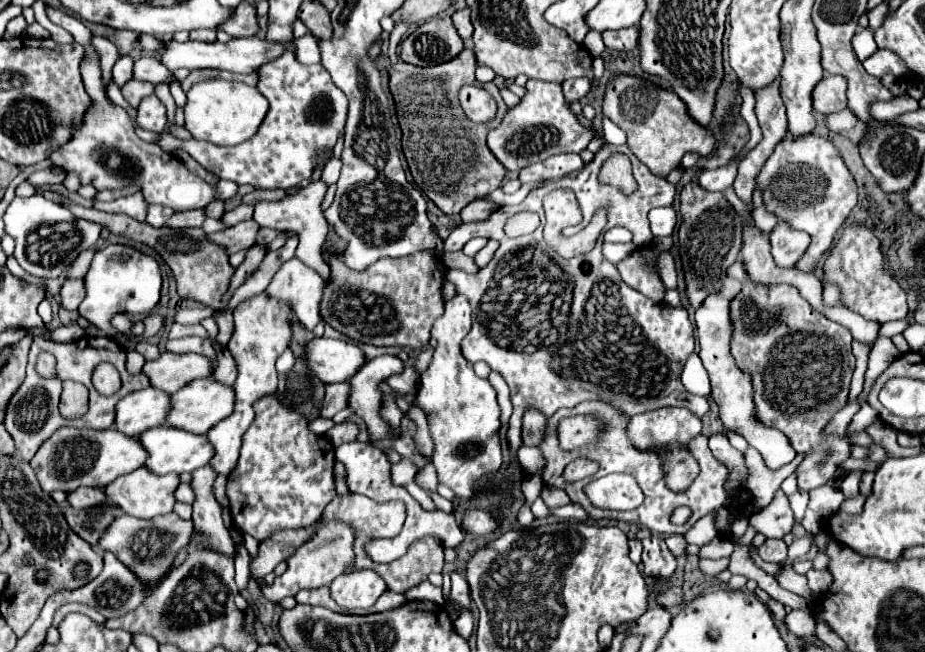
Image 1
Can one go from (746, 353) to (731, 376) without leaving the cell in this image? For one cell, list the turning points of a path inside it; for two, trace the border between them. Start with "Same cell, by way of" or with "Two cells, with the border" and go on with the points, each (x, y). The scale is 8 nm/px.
Two cells, with the border (730, 302), (730, 322), (732, 327), (730, 352), (735, 358), (736, 366), (741, 371), (752, 375), (754, 412), (755, 417), (761, 422)

